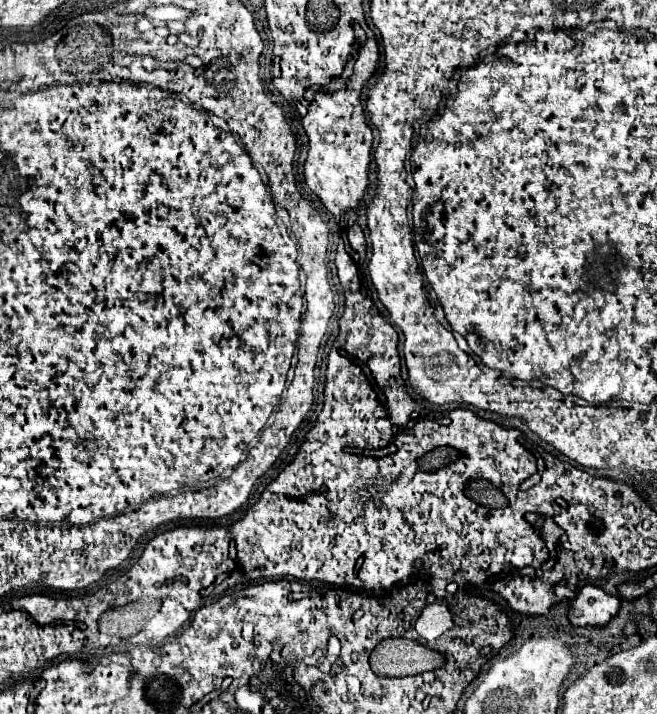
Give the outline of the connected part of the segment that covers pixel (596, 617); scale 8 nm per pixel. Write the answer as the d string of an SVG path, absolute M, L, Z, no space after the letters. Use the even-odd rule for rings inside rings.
M583 586L571 606L569 622L573 626L603 628L605 624L609 624L609 620L615 618L619 608L621 608L619 598L605 594L601 588L595 586Z

